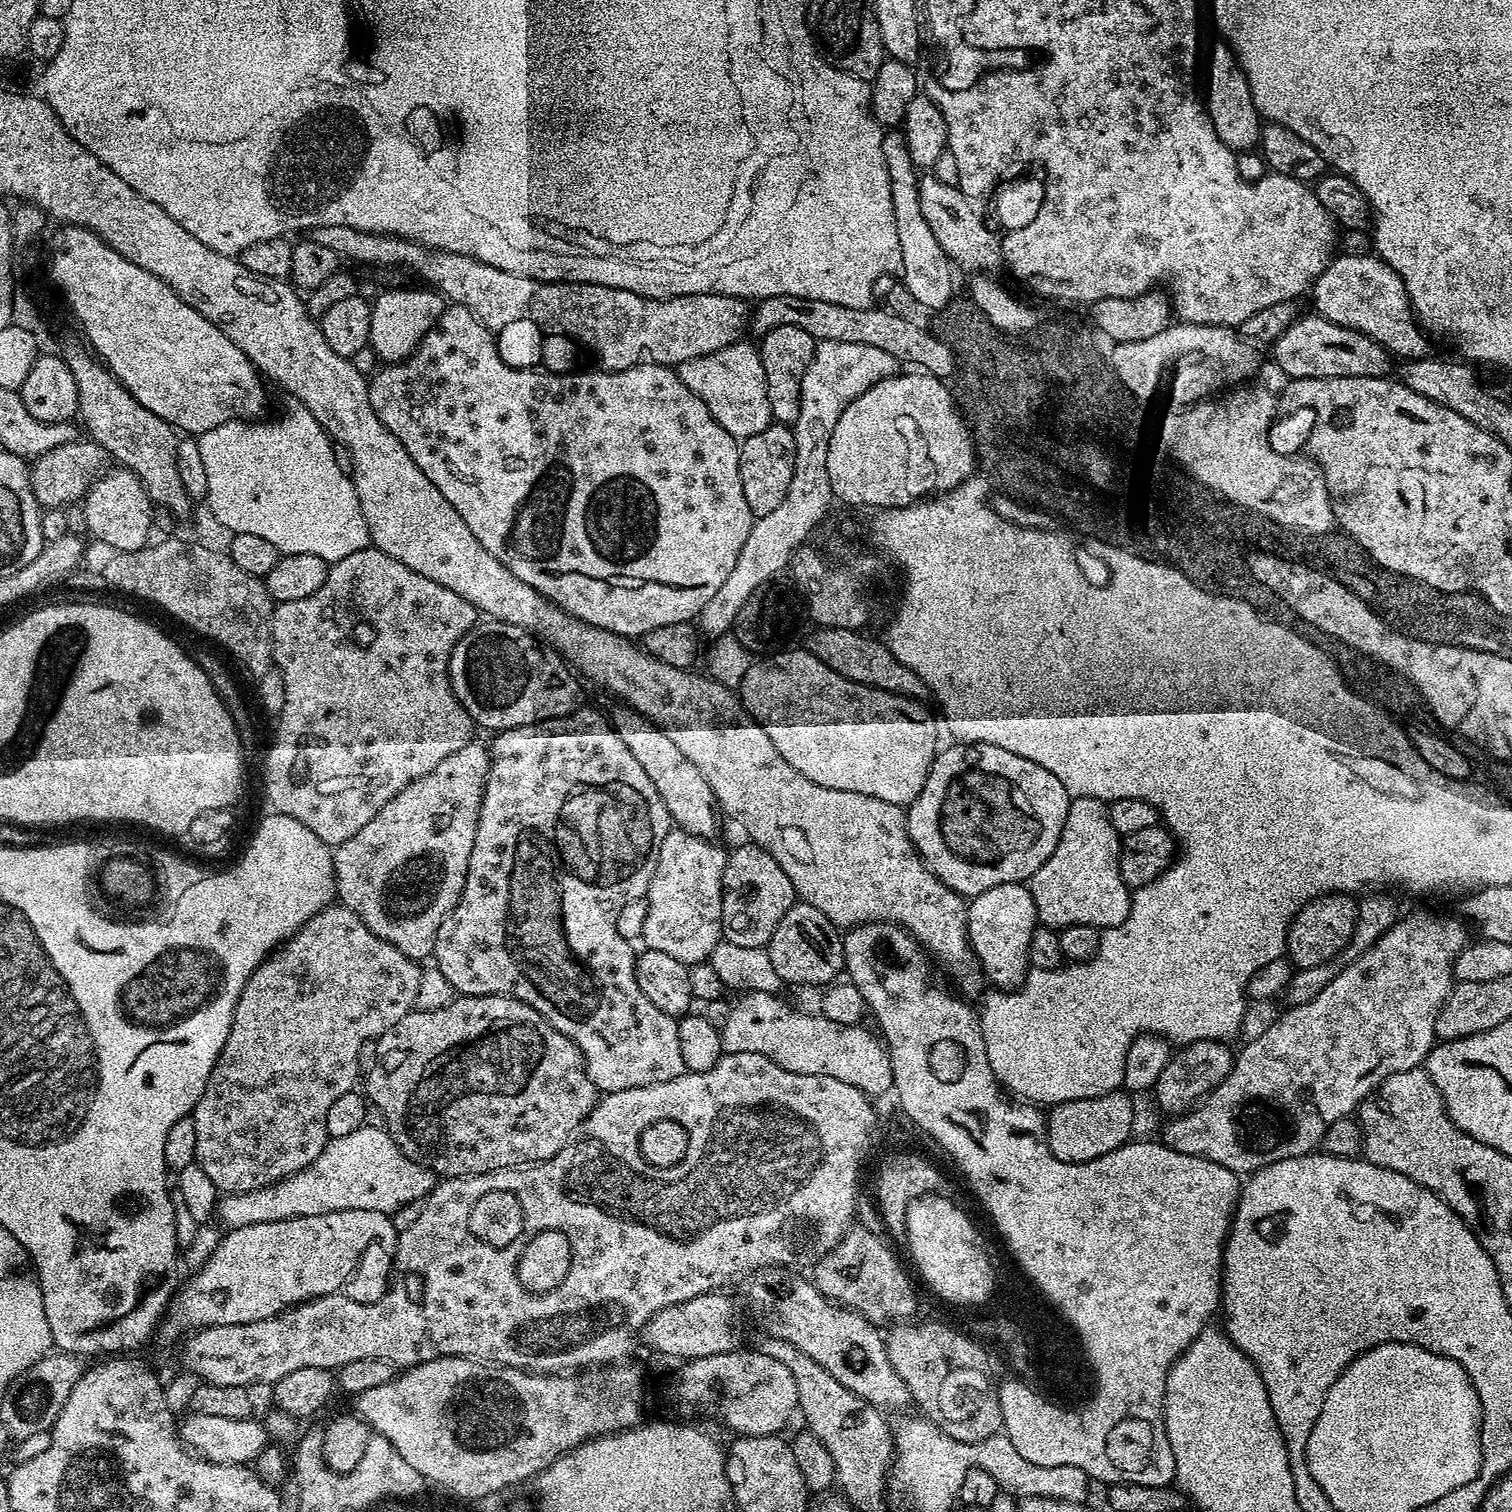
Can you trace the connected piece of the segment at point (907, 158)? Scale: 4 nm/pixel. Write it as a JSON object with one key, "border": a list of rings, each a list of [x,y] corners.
{"border":[[[900,130],[885,131],[882,142],[884,170],[890,178],[892,195],[892,227],[898,230],[900,247],[900,272],[904,276],[904,288],[922,306],[941,310],[953,299],[953,261],[938,246],[938,238],[930,231],[926,218],[922,218],[922,206],[918,202],[918,169],[912,161],[910,150]]]}

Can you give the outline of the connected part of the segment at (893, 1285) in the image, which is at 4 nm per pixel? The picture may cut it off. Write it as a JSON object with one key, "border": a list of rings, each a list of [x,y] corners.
{"border":[[[853,1227],[847,1234],[848,1244],[844,1248],[836,1248],[824,1264],[820,1264],[820,1272],[810,1272],[816,1289],[828,1300],[834,1300],[856,1312],[861,1312],[868,1320],[892,1320],[904,1322],[916,1312],[916,1292],[908,1281],[902,1265],[896,1261],[894,1253],[880,1236],[875,1236],[868,1228]]]}

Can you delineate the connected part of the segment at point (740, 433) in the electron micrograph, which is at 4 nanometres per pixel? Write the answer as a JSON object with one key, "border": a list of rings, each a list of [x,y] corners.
{"border":[[[744,343],[714,350],[714,354],[702,354],[702,358],[690,358],[678,366],[682,382],[706,402],[710,414],[714,414],[717,422],[737,441],[750,438],[750,434],[758,434],[773,423],[760,349],[755,343]]]}

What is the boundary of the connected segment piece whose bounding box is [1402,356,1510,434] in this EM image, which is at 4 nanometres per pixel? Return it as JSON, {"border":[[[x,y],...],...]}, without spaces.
{"border":[[[1428,356],[1425,360],[1416,360],[1402,376],[1402,383],[1410,390],[1414,390],[1428,396],[1432,400],[1437,400],[1440,404],[1445,404],[1447,408],[1453,408],[1455,412],[1460,412],[1468,420],[1473,420],[1482,428],[1487,428],[1497,434],[1504,434],[1509,431],[1508,411],[1502,402],[1491,392],[1487,392],[1482,385],[1476,381],[1475,367],[1467,363],[1459,364],[1456,360],[1435,360]]]}

